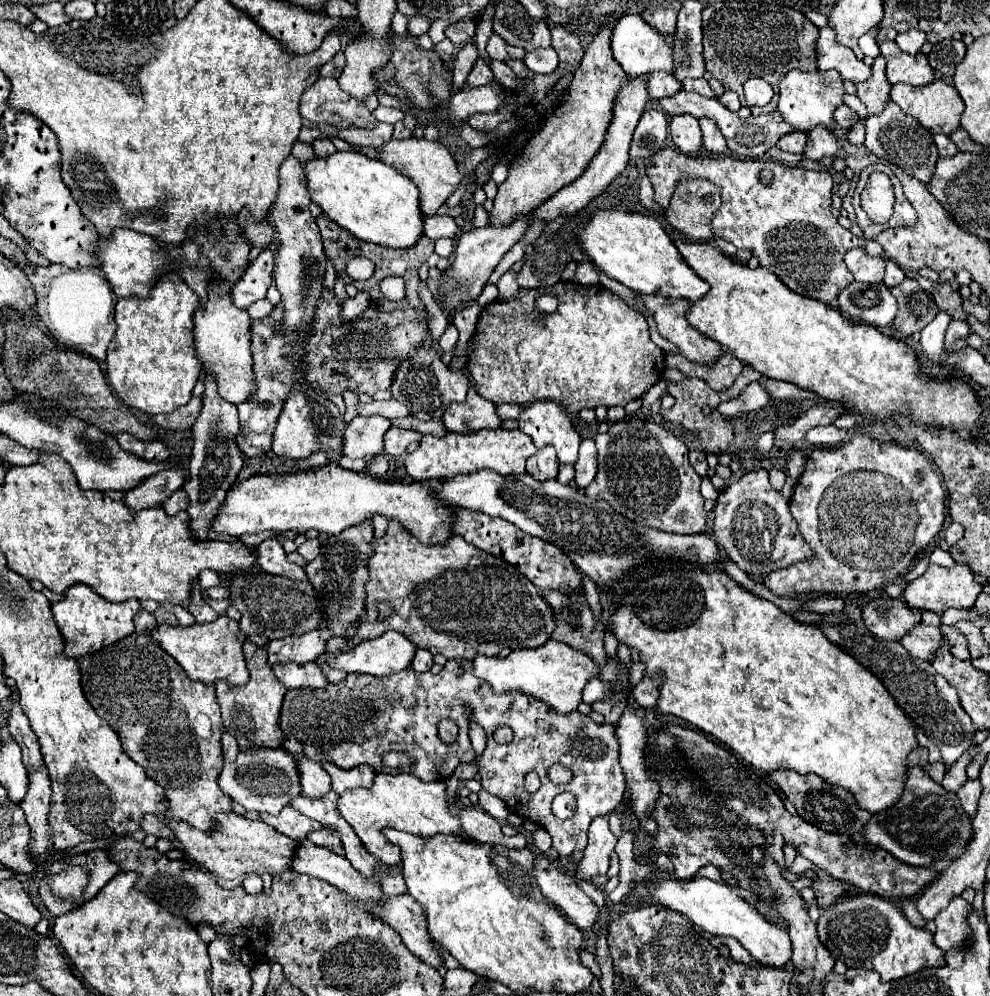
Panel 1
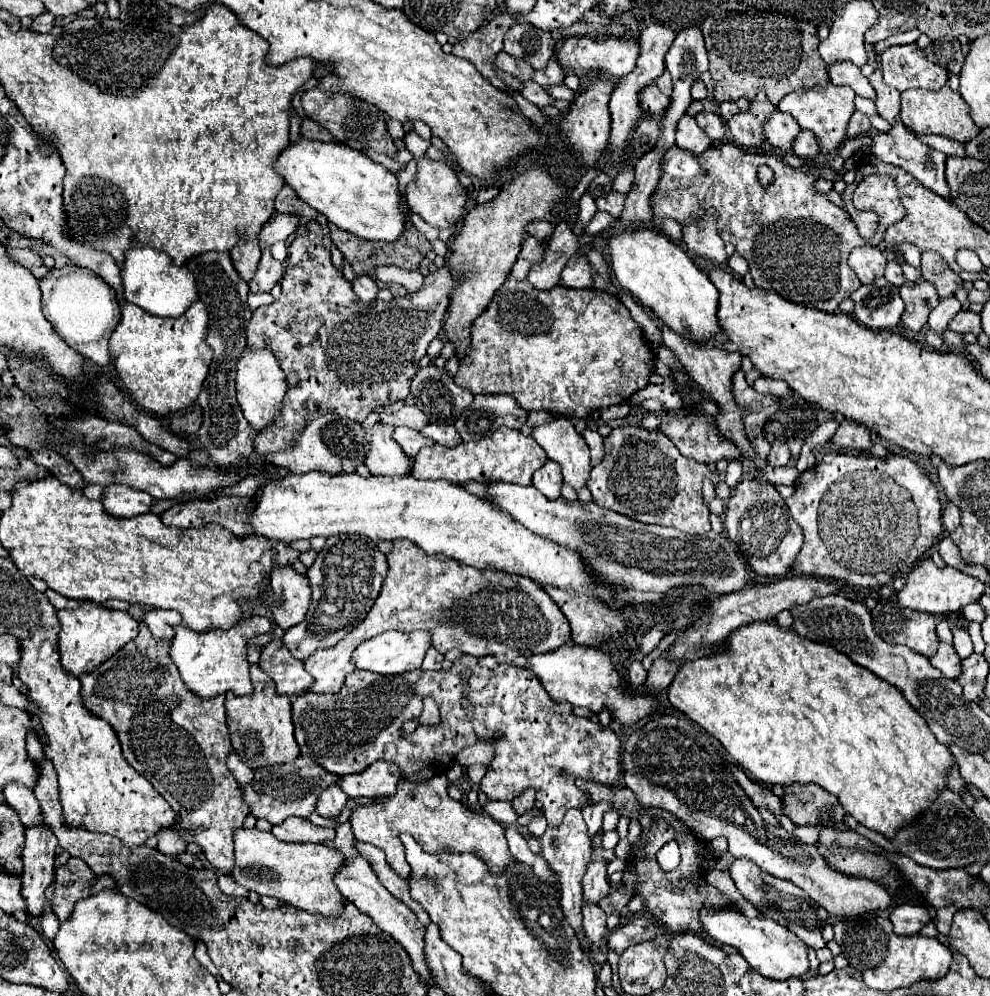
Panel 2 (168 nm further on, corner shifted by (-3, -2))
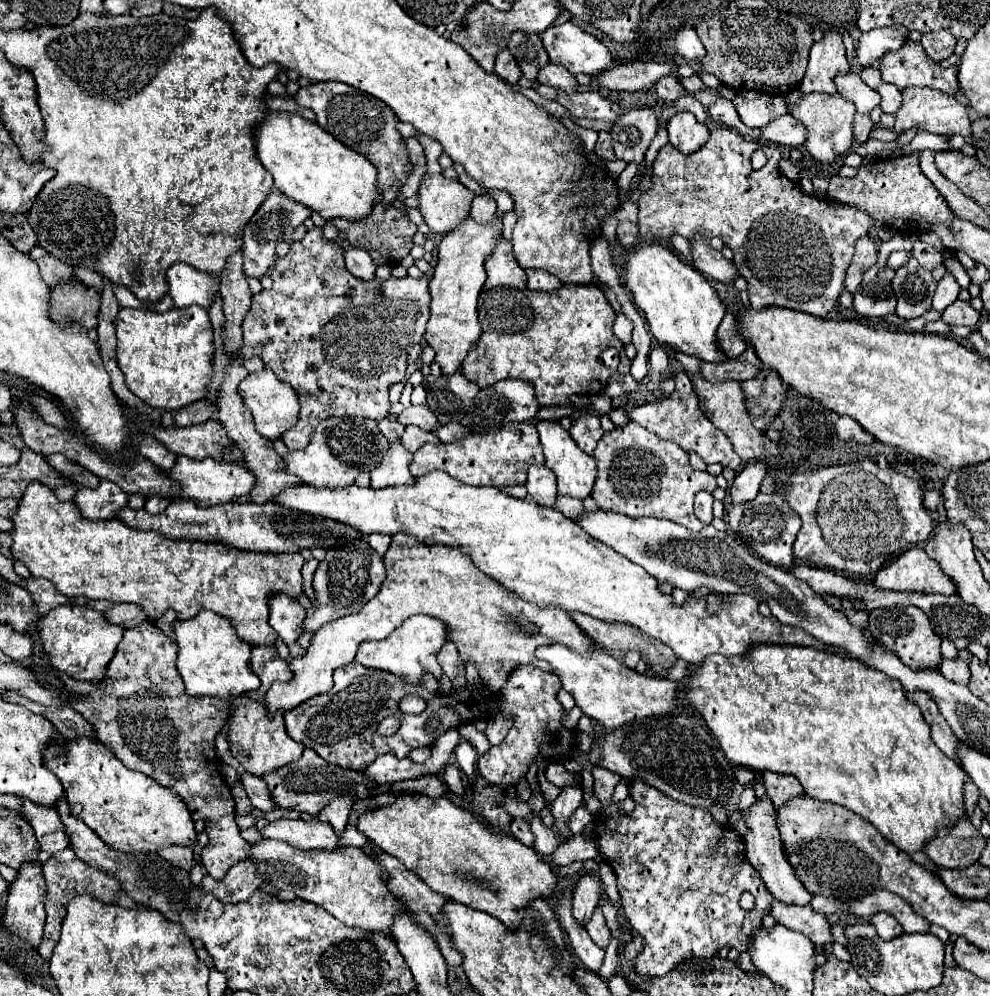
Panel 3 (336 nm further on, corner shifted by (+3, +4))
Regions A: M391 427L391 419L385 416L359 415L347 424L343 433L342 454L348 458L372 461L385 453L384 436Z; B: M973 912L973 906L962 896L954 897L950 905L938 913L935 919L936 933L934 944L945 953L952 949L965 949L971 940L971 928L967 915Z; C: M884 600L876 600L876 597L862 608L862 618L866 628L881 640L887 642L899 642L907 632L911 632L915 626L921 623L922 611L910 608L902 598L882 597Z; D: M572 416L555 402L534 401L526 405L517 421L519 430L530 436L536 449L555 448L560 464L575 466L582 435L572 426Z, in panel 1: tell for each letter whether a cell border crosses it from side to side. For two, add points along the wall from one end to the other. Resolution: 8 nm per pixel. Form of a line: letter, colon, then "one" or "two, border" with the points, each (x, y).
A: one
B: one
C: one
D: one

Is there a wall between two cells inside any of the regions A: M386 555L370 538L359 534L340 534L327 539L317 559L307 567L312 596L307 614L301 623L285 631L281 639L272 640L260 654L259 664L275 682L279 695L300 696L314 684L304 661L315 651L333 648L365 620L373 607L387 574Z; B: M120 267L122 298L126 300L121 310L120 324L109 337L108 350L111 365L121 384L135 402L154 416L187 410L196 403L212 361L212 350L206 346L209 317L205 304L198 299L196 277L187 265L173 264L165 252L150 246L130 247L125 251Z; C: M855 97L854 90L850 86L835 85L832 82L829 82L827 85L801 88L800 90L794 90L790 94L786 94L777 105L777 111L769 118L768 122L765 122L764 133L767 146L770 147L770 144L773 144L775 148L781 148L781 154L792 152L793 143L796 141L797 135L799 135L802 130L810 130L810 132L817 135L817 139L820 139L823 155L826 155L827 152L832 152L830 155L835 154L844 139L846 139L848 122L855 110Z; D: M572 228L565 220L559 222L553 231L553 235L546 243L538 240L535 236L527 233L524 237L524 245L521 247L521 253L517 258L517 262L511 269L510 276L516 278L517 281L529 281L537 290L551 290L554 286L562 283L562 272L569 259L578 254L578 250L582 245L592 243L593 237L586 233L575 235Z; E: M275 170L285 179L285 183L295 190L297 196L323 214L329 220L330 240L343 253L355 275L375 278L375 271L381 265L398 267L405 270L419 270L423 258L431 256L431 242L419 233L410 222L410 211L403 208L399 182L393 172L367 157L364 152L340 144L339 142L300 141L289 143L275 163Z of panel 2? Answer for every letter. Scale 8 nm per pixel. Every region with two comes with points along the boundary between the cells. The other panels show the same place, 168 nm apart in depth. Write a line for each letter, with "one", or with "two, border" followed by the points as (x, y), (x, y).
A: two, border (280, 639), (281, 644), (294, 657), (303, 661)
B: two, border (198, 299), (175, 317), (150, 313), (134, 303), (126, 302)
C: two, border (777, 109), (788, 113), (802, 129)
D: two, border (546, 243), (542, 256), (528, 269), (526, 279)
E: two, border (409, 221), (403, 233), (392, 242), (366, 240), (329, 224)

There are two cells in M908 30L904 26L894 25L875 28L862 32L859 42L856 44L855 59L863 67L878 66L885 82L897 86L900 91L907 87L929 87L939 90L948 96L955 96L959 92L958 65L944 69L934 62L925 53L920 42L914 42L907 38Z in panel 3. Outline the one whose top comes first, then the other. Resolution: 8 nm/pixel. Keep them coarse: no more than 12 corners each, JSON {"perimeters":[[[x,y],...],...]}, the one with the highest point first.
{"perimeters":[[[886,26],[862,32],[855,59],[879,66],[884,55],[899,51],[907,28]],[[907,39],[878,70],[897,86],[929,87],[955,96],[958,65],[947,69]]]}

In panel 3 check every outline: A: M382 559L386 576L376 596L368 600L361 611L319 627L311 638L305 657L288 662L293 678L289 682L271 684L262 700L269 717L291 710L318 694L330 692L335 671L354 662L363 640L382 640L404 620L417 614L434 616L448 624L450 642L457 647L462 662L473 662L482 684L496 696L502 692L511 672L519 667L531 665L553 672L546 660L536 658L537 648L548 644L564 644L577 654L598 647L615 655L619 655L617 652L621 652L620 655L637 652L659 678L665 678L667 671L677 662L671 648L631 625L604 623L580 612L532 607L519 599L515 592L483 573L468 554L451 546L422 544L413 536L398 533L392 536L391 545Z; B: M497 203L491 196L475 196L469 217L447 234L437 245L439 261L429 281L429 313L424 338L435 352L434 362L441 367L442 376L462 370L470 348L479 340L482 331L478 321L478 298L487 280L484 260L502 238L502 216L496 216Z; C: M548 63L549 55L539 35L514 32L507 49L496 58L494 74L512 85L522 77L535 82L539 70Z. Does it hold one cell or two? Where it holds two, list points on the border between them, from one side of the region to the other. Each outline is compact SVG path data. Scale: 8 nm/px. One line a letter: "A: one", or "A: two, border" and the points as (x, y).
A: two, border (570, 613), (569, 615), (574, 622), (598, 646)
B: two, border (496, 216), (486, 223), (477, 223), (469, 217)
C: two, border (507, 48), (514, 57), (523, 76)

